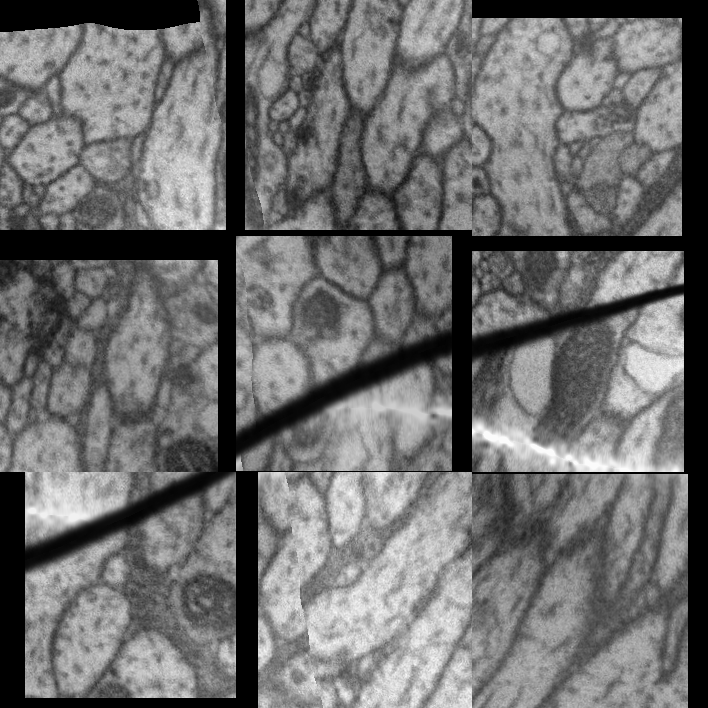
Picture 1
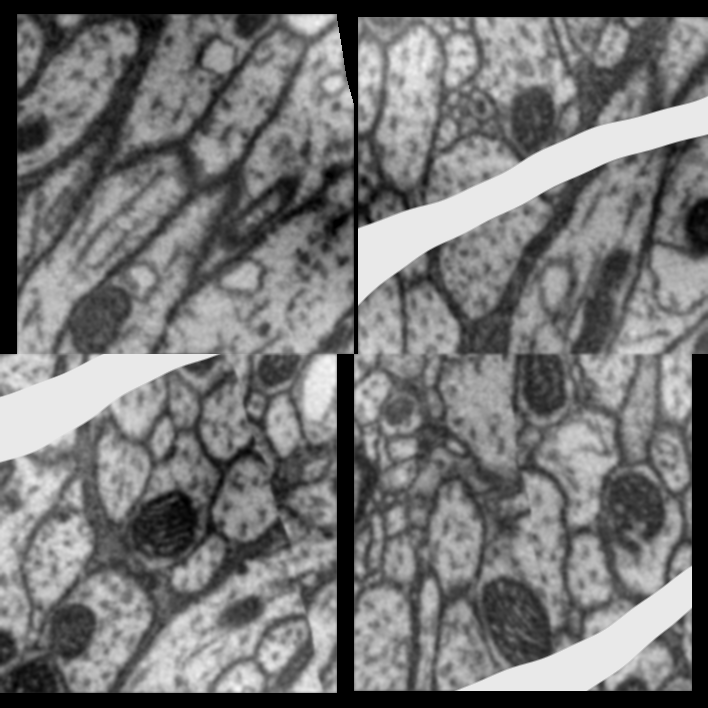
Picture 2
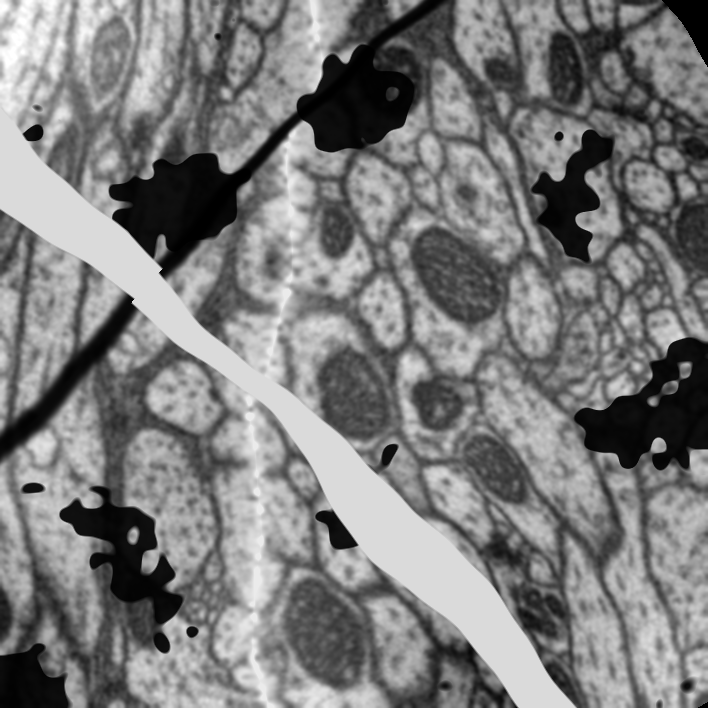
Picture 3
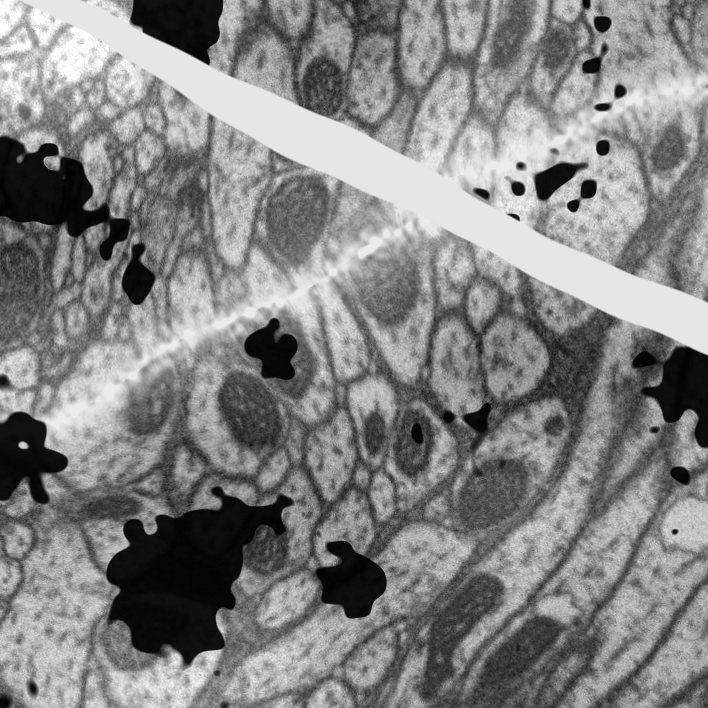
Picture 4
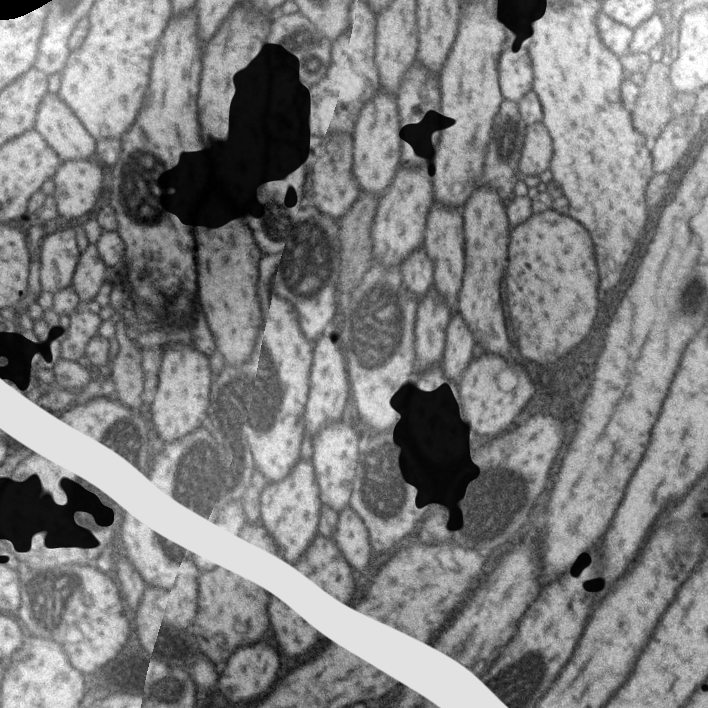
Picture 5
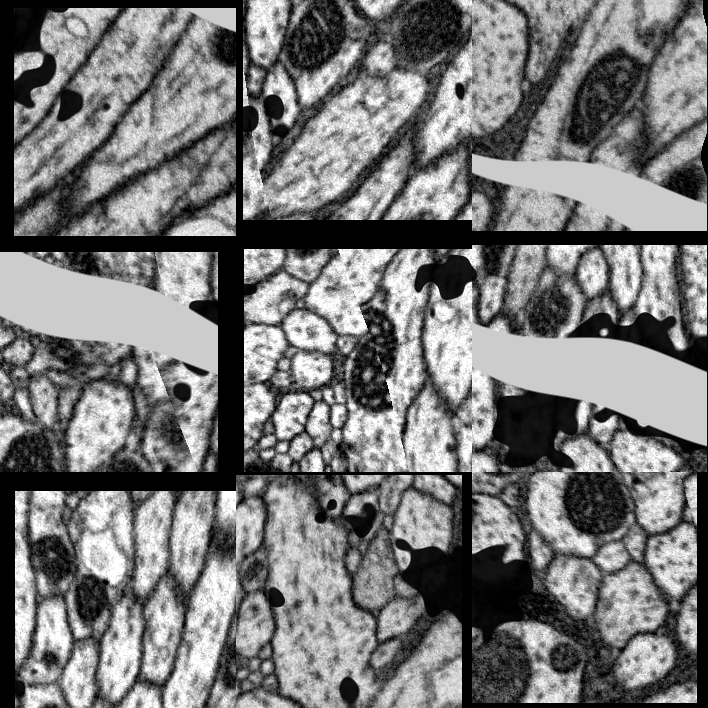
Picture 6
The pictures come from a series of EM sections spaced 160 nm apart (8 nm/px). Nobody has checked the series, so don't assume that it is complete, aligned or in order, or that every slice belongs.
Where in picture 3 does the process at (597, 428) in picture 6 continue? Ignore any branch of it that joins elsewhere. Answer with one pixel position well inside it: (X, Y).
(232, 440)

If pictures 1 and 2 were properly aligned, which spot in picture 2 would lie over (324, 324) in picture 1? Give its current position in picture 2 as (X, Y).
(639, 502)

